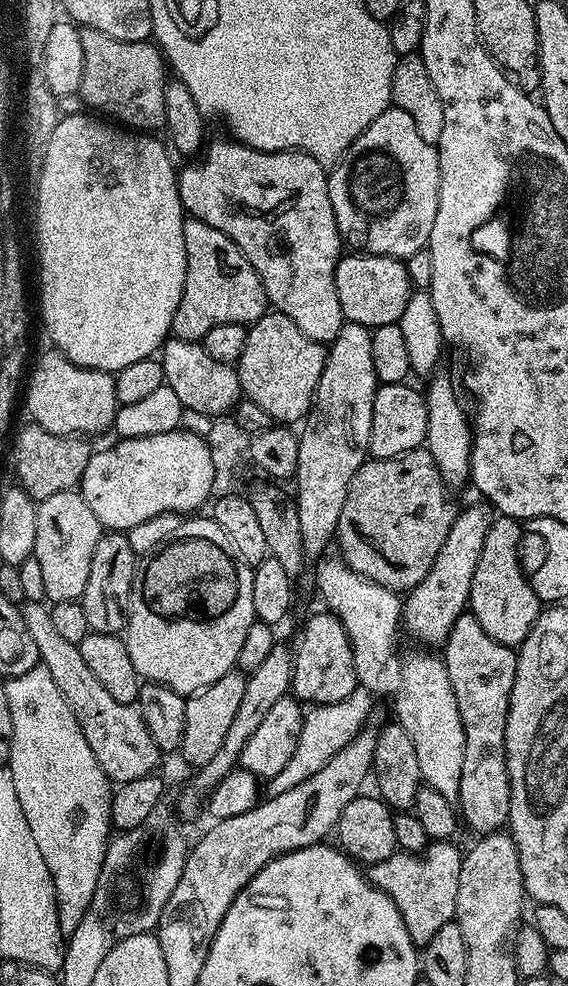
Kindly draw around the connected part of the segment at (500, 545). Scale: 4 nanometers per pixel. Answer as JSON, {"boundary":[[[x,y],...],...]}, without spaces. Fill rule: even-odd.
{"boundary":[[[497,515],[493,519],[490,530],[486,534],[486,542],[482,545],[482,558],[478,558],[478,566],[474,566],[474,582],[470,582],[470,598],[468,608],[474,618],[478,618],[478,626],[494,638],[494,642],[502,642],[509,646],[518,646],[530,634],[534,622],[539,618],[542,605],[534,594],[529,577],[524,576],[524,568],[520,565],[520,528],[521,521],[509,516]]]}

